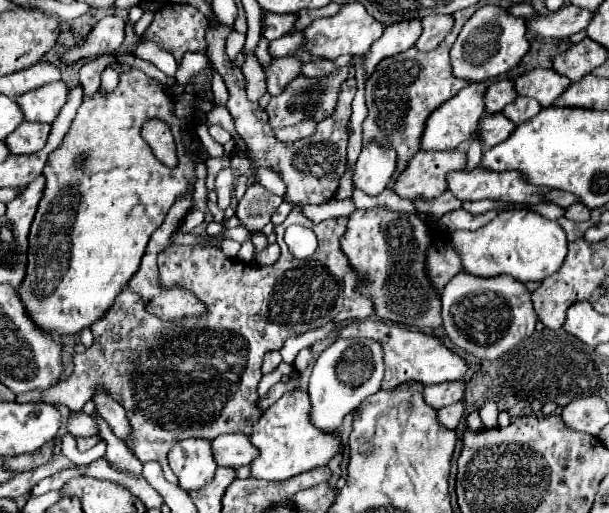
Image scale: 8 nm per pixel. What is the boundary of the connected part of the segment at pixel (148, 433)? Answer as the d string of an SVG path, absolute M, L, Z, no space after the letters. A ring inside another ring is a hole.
M294 208L294 210L288 214L288 218L286 218L282 224L278 224L278 226L274 228L276 234L278 234L278 244L280 244L282 254L280 254L280 258L278 258L276 264L264 266L264 268L258 268L258 266L254 266L254 264L242 264L240 260L226 258L224 252L222 252L220 248L216 248L216 246L212 246L212 248L200 248L200 246L168 246L168 248L162 250L160 256L158 256L158 274L160 274L160 282L162 282L164 286L182 286L184 290L190 290L190 292L206 306L206 314L202 314L202 316L190 316L190 318L186 318L186 320L176 320L176 322L174 322L174 320L172 320L172 322L160 320L158 316L154 316L154 314L150 314L150 312L146 310L144 300L142 300L138 294L134 294L134 292L130 292L130 290L122 290L122 292L118 294L118 300L114 300L114 304L110 306L110 312L106 312L106 316L102 316L102 320L98 320L98 324L92 324L94 344L92 344L84 354L74 354L74 374L54 384L54 388L46 388L46 392L26 392L26 394L22 394L22 396L16 396L16 402L20 402L20 404L22 404L22 402L50 402L50 404L58 404L58 402L60 402L60 404L78 408L78 406L84 406L84 404L92 398L92 390L94 390L96 384L106 384L108 390L110 390L110 394L114 396L114 400L116 400L118 404L122 404L122 406L126 408L126 412L128 412L126 416L128 416L128 420L130 420L132 436L130 436L130 440L124 442L124 444L130 448L130 452L132 452L140 462L148 462L148 460L160 462L160 466L162 466L162 470L164 470L164 478L166 478L168 482L172 482L172 484L178 484L178 478L174 476L174 472L170 470L168 460L166 460L168 450L170 450L176 442L180 442L180 440L184 440L184 438L206 438L206 440L214 440L214 438L220 436L220 434L230 434L230 432L250 434L250 432L252 432L254 424L256 424L258 418L262 416L262 412L260 412L258 406L256 406L256 402L258 402L258 392L256 392L256 388L258 388L258 382L260 382L260 376L262 376L262 372L260 372L262 356L264 356L266 352L278 350L278 348L284 344L286 338L298 336L296 332L308 332L310 328L320 328L320 326L324 326L326 322L344 322L344 320L350 320L350 318L368 318L368 316L374 314L372 302L370 302L368 298L360 296L358 292L354 292L352 286L354 286L354 282L356 282L356 274L354 274L354 270L352 270L348 258L342 256L342 250L340 250L340 238L342 238L344 232L346 232L346 224L348 224L348 218L346 218L346 216L330 218L330 220L324 220L324 222L320 222L320 224L314 224L312 220L308 220L308 218L300 212L300 208ZM290 224L302 224L302 226L308 226L308 228L312 228L312 230L316 232L320 244L318 244L316 254L314 254L310 260L298 260L298 258L294 258L294 256L288 252L288 246L284 244L284 230L286 230Z

